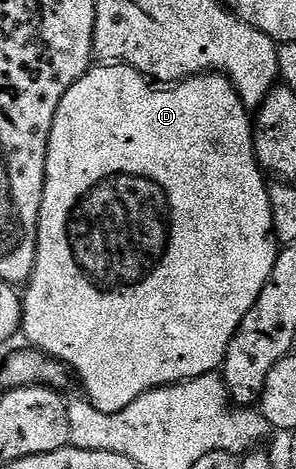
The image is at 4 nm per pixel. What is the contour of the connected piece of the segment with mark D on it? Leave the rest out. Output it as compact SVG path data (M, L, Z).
M121 62L91 67L73 84L68 94L64 94L52 122L46 151L46 185L38 219L38 249L34 269L21 293L21 335L26 336L25 343L56 358L77 379L79 376L86 391L83 392L85 399L101 412L124 410L124 406L136 402L140 394L154 388L217 373L240 322L244 322L248 310L252 310L256 298L260 298L280 251L280 245L274 239L270 194L267 185L262 185L262 179L264 173L254 157L251 113L225 76L203 74L169 86L155 86L141 72Z

